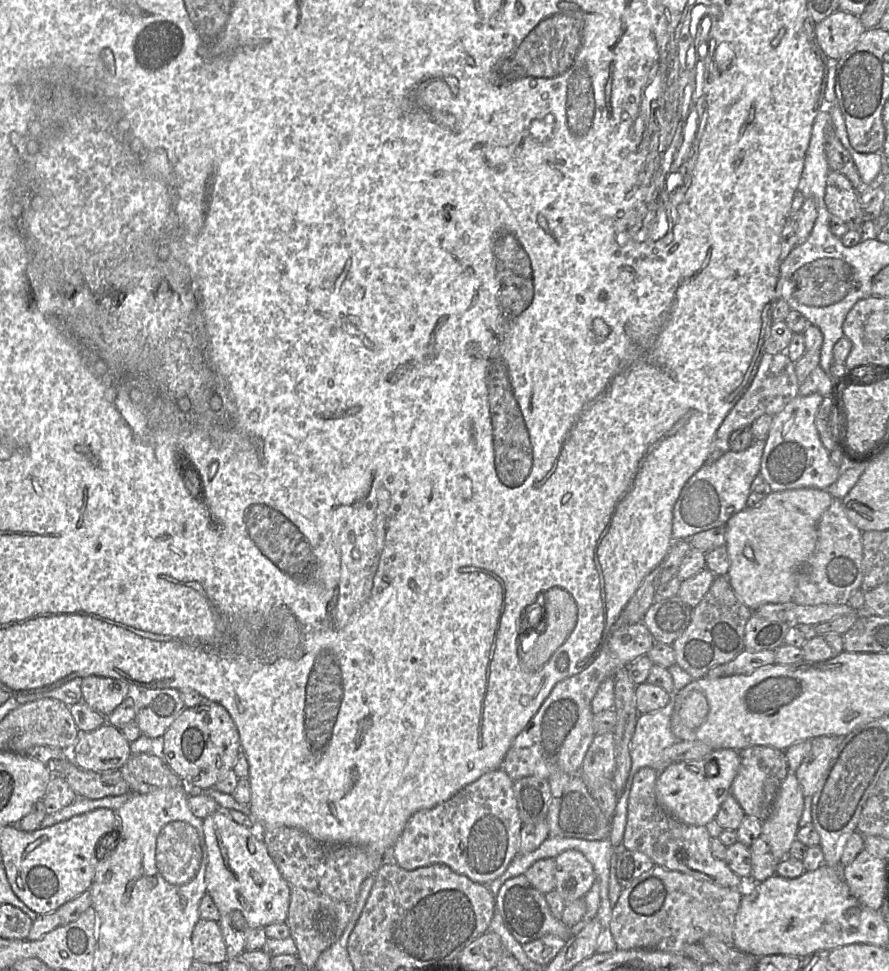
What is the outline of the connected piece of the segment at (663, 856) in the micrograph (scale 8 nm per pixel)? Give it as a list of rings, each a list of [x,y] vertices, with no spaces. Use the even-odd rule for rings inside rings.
[[[641,768],[633,778],[628,801],[627,823],[622,840],[626,850],[637,851],[648,856],[655,866],[667,870],[678,871],[690,875],[698,880],[707,881],[715,885],[732,889],[746,889],[747,882],[737,876],[724,860],[715,859],[711,853],[711,836],[705,826],[685,824],[667,813],[657,802],[655,785],[659,773],[652,768]]]

